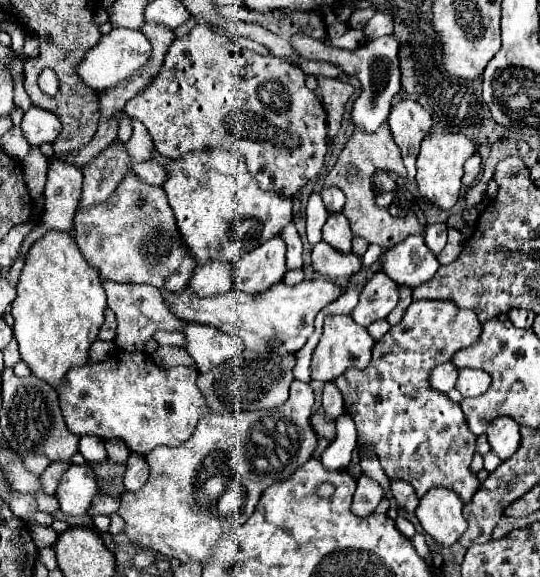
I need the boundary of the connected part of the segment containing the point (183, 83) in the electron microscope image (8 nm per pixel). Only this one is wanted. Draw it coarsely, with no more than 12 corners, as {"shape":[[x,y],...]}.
{"shape":[[200,22],[124,106],[166,158],[238,152],[292,198],[324,166],[306,74]]}

